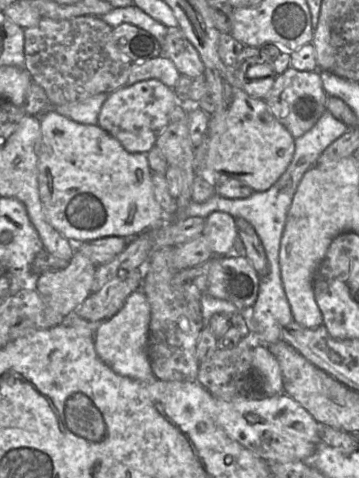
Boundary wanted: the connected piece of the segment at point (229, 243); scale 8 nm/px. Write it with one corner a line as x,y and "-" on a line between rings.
214,211
205,218
202,235
206,238
214,256
233,253
238,235
235,218
227,212

